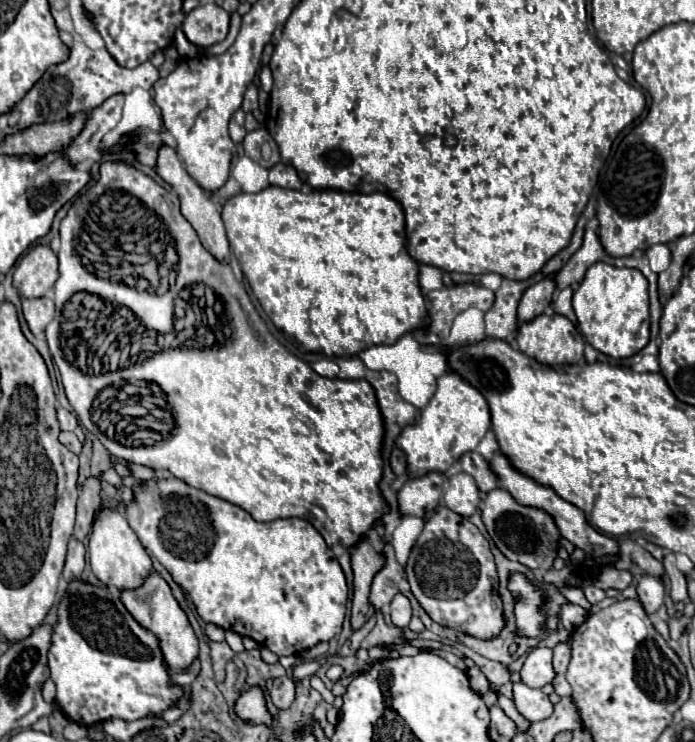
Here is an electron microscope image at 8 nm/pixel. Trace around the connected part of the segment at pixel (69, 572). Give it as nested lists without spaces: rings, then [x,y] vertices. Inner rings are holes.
[[[71,537],[69,539],[69,551],[67,551],[67,561],[65,561],[65,569],[63,569],[63,577],[65,581],[71,581],[75,577],[81,575],[85,567],[85,547],[79,539]]]

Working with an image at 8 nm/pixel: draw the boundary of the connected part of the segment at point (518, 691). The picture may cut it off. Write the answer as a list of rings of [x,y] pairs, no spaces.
[[[523,683],[513,685],[513,701],[519,713],[531,723],[543,721],[553,713],[553,703],[549,701],[549,697],[541,689],[533,689]]]

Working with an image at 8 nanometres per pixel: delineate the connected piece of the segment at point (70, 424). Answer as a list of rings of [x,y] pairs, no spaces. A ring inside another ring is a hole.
[[[59,407],[59,409],[57,409],[57,419],[59,419],[61,431],[75,431],[75,429],[77,429],[77,417],[75,417],[71,411]]]

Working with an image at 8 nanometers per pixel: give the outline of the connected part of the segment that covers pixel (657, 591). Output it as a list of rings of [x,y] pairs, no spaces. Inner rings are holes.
[[[643,575],[637,583],[637,595],[639,595],[639,601],[645,607],[645,611],[653,613],[663,605],[665,587],[663,587],[661,579],[651,577],[651,575]]]

